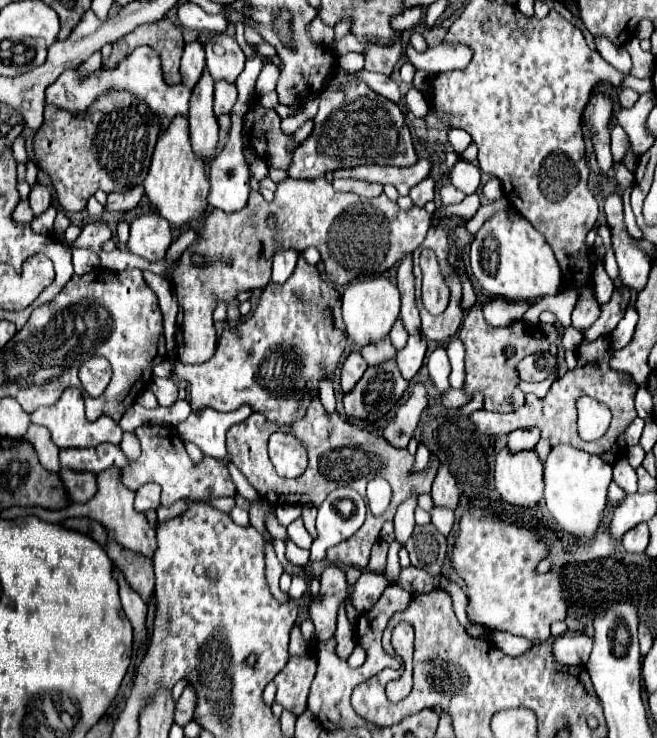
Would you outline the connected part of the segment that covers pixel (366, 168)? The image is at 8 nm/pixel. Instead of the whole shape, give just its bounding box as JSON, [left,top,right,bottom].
[335,159,429,195]

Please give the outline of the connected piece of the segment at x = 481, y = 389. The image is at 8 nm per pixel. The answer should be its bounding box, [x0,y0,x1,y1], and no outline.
[459,309,549,413]

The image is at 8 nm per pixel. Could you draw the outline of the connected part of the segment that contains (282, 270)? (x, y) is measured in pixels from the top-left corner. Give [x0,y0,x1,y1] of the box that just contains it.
[271,247,299,283]

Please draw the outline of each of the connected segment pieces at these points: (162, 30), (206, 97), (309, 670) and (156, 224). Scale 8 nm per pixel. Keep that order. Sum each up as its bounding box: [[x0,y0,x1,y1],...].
[[105,19,185,83],[189,71,219,163],[273,657,315,715],[127,213,171,261]]

